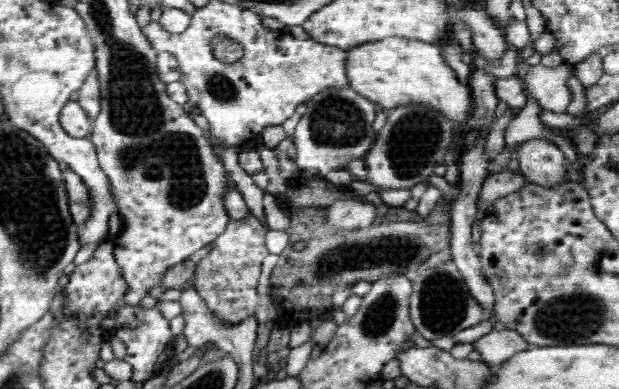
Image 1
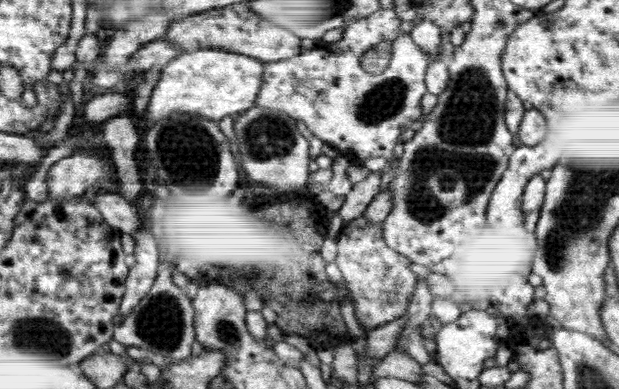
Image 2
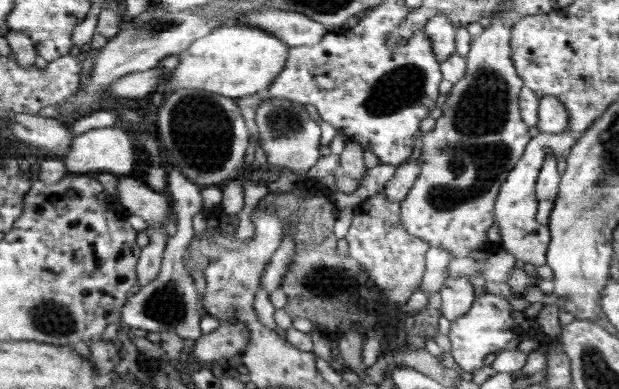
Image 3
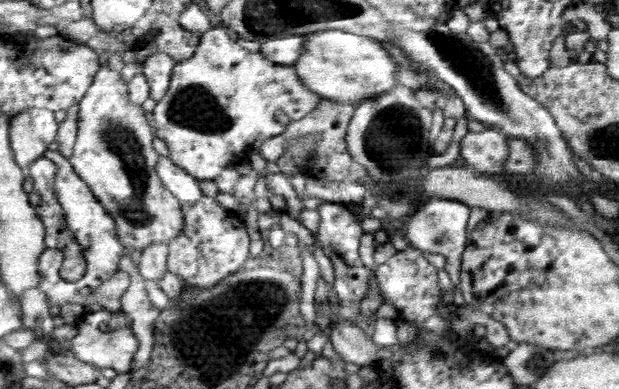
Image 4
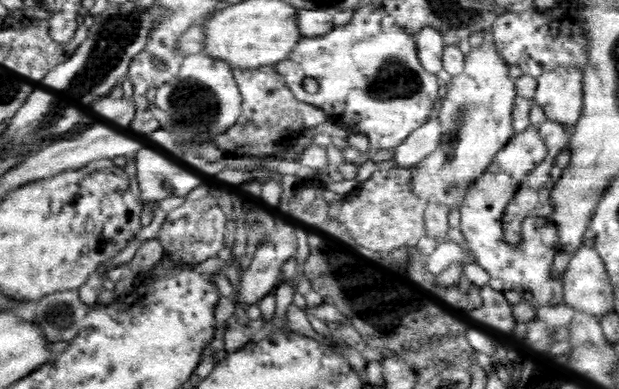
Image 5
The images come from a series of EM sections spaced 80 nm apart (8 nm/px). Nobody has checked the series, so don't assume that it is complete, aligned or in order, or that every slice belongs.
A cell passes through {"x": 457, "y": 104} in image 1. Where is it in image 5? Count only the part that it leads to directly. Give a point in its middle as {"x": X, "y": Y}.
{"x": 260, "y": 32}

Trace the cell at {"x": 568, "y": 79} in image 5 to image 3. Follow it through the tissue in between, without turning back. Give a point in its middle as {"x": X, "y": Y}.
{"x": 554, "y": 116}

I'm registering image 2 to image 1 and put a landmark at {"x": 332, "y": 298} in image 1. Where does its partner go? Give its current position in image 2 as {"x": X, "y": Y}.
{"x": 276, "y": 314}

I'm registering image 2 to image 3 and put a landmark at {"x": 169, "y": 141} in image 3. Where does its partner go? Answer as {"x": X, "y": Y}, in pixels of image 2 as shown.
{"x": 155, "y": 159}

